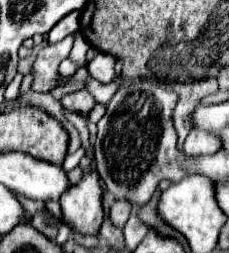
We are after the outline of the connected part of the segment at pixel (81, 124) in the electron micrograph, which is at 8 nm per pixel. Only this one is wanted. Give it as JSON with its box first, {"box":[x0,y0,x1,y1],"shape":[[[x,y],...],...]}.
{"box":[63,108,93,155],"shape":[[[63,108],[65,117],[76,127],[80,134],[82,147],[85,150],[85,155],[93,155],[93,148],[89,140],[89,131],[87,128],[87,120],[85,120],[78,112]]]}

